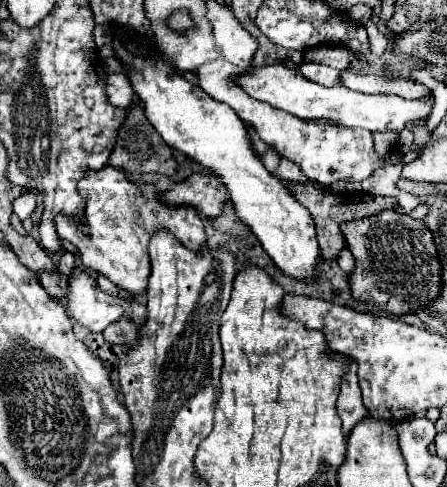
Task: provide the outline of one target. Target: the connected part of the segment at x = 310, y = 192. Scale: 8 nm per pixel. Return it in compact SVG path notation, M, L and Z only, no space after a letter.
M298 184L294 190L294 198L308 208L308 212L312 214L312 220L316 224L316 232L318 232L318 244L320 244L320 256L322 258L330 258L334 260L338 256L338 252L344 248L344 236L340 232L340 222L346 220L358 220L358 218L366 218L370 214L376 214L380 210L392 208L396 198L384 198L384 196L370 196L366 192L318 192L312 186L304 186Z

